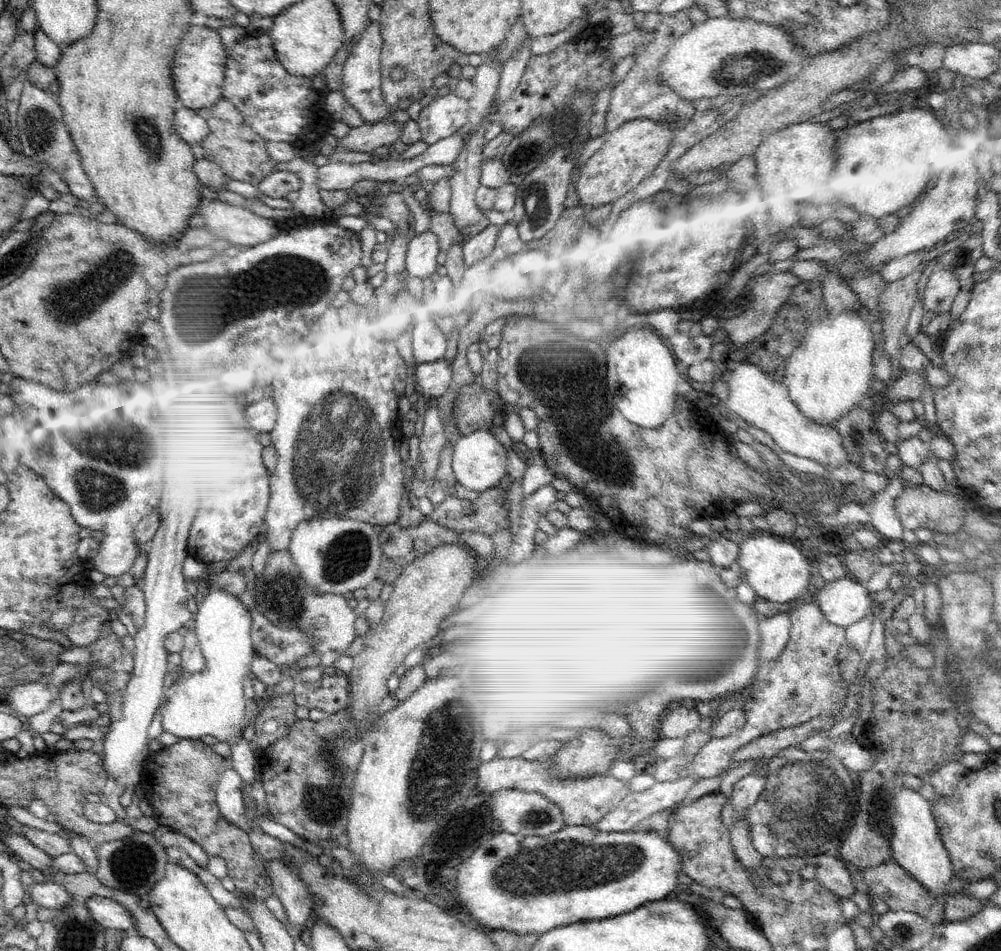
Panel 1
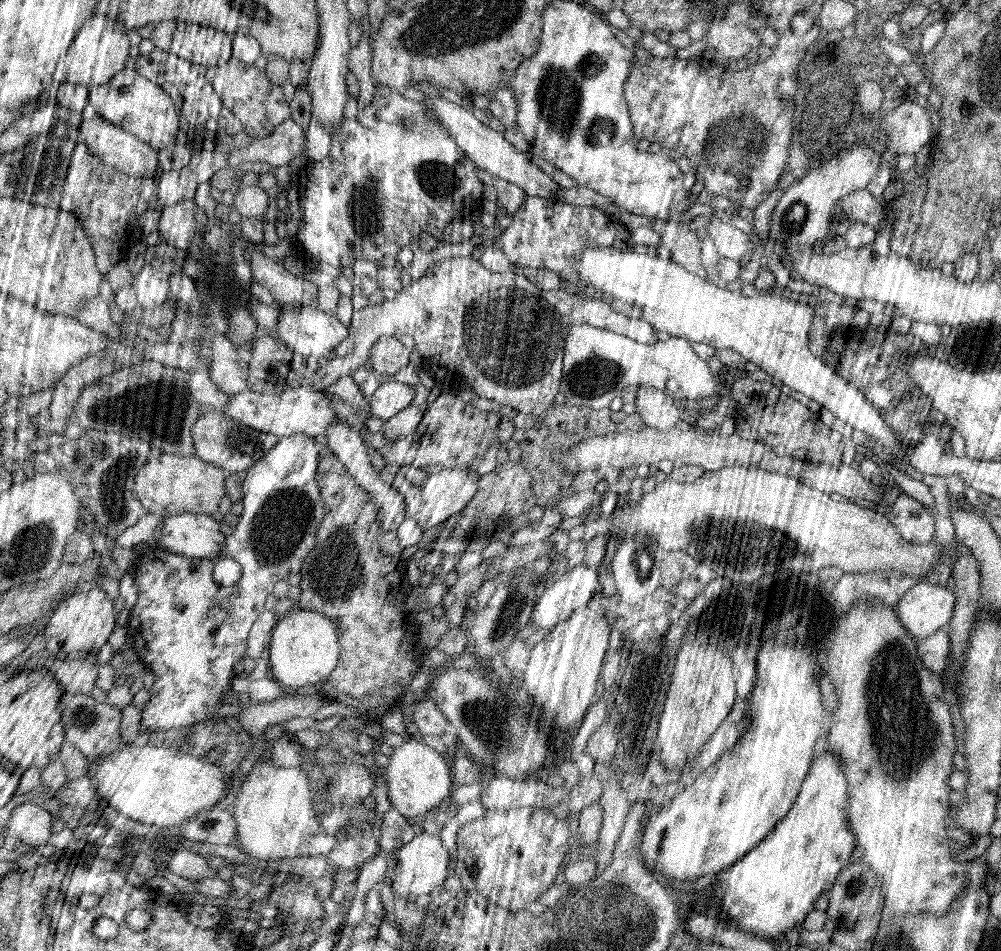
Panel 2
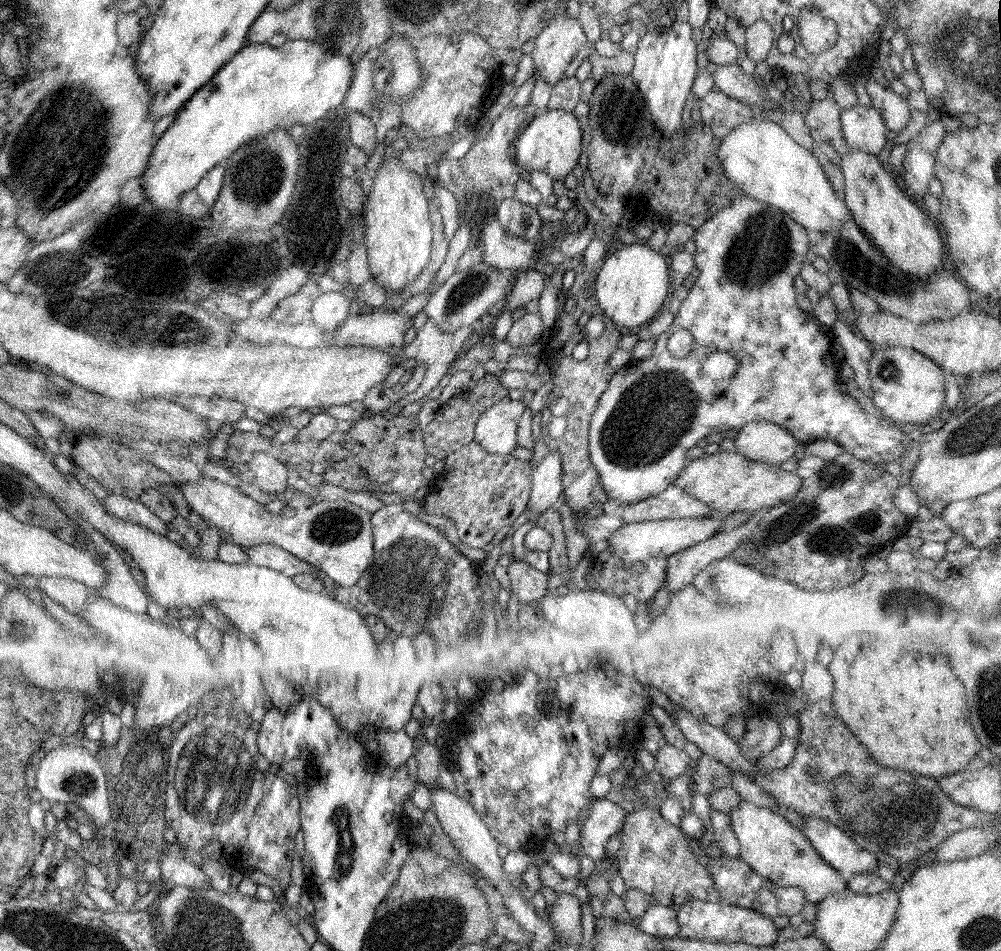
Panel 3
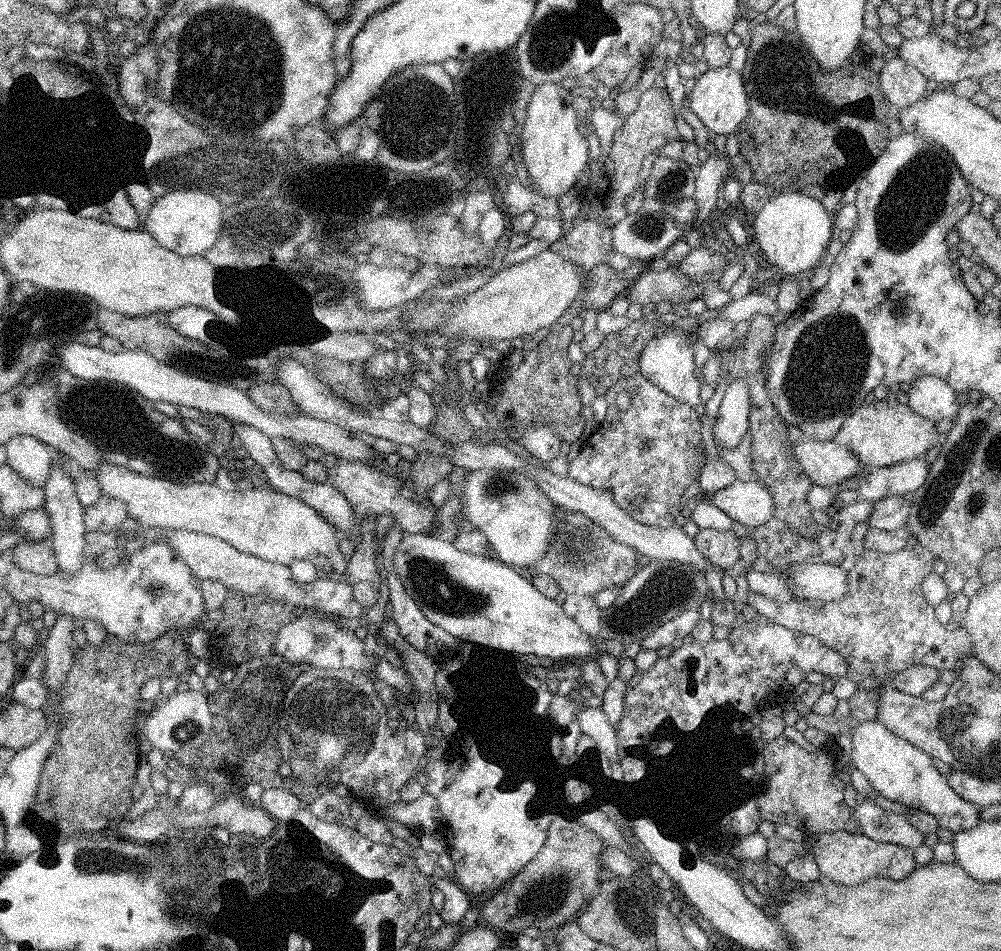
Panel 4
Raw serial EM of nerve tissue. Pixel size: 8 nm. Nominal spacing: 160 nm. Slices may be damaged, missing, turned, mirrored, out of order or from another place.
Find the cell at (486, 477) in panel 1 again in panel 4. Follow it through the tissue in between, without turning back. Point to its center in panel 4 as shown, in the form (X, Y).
(668, 360)

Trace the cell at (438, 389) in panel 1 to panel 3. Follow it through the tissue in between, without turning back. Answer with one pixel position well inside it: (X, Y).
(547, 488)

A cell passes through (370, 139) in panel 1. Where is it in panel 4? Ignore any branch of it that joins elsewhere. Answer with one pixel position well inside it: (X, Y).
(915, 681)

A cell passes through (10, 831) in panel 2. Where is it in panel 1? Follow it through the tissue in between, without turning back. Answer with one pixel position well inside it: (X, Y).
(940, 291)

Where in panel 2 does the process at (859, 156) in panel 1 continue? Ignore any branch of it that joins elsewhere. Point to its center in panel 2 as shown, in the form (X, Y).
(20, 715)

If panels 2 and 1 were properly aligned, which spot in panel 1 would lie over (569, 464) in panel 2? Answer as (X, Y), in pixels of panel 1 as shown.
(448, 567)

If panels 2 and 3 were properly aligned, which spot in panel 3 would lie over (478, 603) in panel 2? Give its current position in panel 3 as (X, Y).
(466, 331)

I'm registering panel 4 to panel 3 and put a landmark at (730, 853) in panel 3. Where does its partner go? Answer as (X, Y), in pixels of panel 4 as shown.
(863, 786)

